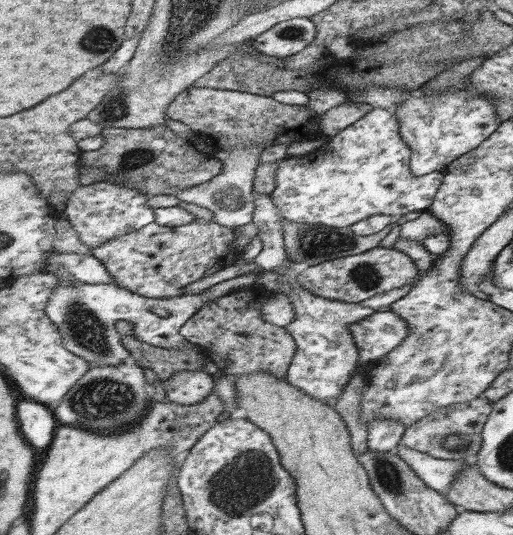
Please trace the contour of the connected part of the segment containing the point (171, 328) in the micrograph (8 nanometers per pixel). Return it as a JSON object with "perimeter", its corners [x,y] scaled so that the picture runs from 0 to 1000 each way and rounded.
{"perimeter":[[[497,514],[433,527],[407,538],[396,550],[361,551],[349,557],[300,559],[250,544],[224,531],[170,531],[148,523],[144,531],[115,527],[90,583],[105,598],[107,609],[123,630],[123,643],[144,662],[168,669],[181,688],[228,684],[255,677],[255,664],[230,624],[226,606],[250,598],[265,607],[265,632],[298,647],[351,652],[363,641],[374,641],[355,626],[361,606],[386,583],[413,570],[419,563],[452,550],[458,540],[501,533]]]}

